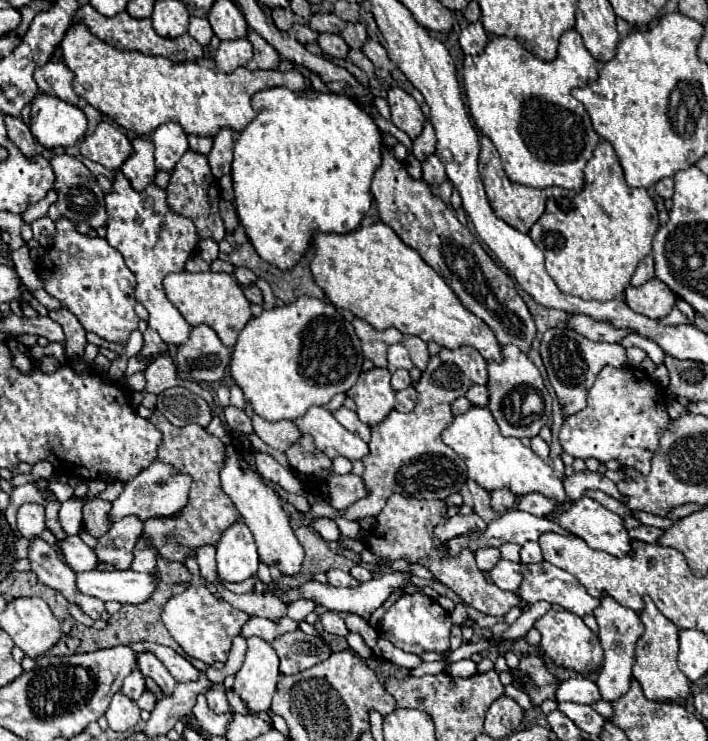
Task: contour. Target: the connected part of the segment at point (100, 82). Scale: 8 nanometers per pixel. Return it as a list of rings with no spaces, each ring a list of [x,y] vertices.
[[[83,22],[69,26],[69,30],[65,32],[65,38],[61,40],[61,54],[63,54],[63,62],[75,74],[75,80],[73,80],[75,92],[85,102],[89,102],[95,110],[107,114],[109,118],[115,118],[119,126],[139,136],[153,134],[165,122],[177,122],[183,126],[187,134],[197,134],[197,136],[215,136],[221,128],[231,128],[235,132],[241,132],[253,120],[251,96],[255,92],[261,92],[273,86],[285,86],[289,90],[303,90],[309,86],[307,78],[303,78],[299,72],[293,72],[293,70],[291,72],[279,72],[279,70],[251,72],[249,68],[237,68],[235,72],[225,74],[215,66],[213,60],[207,60],[207,58],[200,58],[197,61],[171,62],[169,58],[163,58],[163,56],[147,56],[135,50],[119,50],[99,40],[95,34],[91,34]]]

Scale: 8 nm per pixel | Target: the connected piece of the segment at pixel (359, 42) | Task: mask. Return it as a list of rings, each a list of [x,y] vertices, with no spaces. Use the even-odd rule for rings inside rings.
[[[347,22],[343,32],[341,32],[341,36],[349,44],[349,48],[355,48],[355,50],[359,50],[363,46],[363,42],[367,40],[367,32],[365,32],[365,28],[359,22],[355,22],[355,24]]]

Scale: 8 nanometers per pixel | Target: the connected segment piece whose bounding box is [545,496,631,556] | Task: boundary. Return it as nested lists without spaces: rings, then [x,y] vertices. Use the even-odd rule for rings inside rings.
[[[583,496],[577,502],[573,502],[573,506],[565,512],[551,512],[545,518],[553,520],[555,524],[559,524],[561,528],[565,528],[567,532],[579,536],[581,540],[587,542],[587,546],[591,546],[593,550],[603,550],[609,552],[613,556],[625,556],[629,552],[629,536],[627,530],[623,528],[623,520],[621,516],[617,516],[615,512],[609,512],[607,508],[603,508],[599,502]]]

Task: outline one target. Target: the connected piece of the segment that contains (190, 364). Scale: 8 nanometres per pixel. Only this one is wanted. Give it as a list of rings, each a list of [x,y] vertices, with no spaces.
[[[207,324],[195,326],[189,340],[175,354],[177,378],[191,382],[219,382],[229,362],[231,350],[221,344]]]

